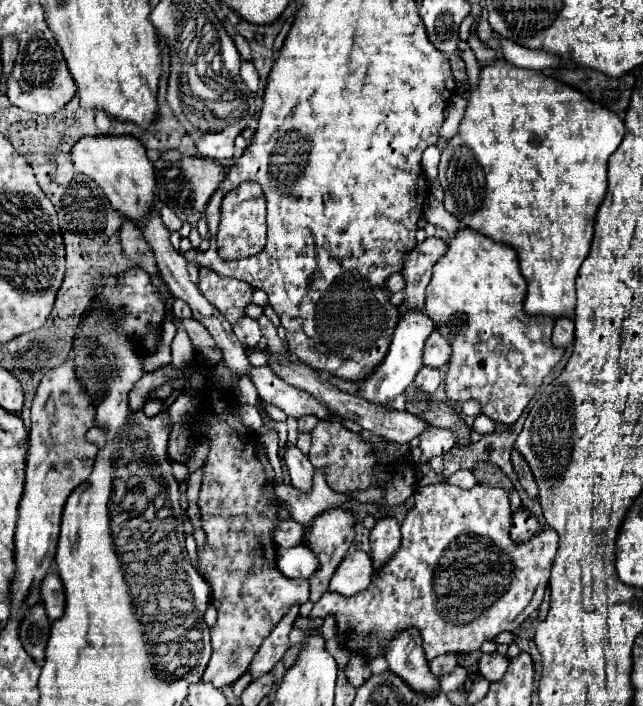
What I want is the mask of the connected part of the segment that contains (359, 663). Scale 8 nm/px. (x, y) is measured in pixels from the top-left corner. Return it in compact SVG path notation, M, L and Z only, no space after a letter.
M358 654L350 658L348 666L344 668L344 674L346 674L346 678L350 680L350 684L354 684L356 688L358 688L358 686L362 686L366 678L370 678L370 670L368 670L368 666L366 666L364 658L360 658Z

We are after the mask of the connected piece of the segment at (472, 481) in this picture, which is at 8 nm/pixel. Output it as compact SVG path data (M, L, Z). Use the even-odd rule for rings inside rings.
M459 470L448 477L448 483L452 484L452 486L458 486L468 490L474 487L478 482L471 471Z

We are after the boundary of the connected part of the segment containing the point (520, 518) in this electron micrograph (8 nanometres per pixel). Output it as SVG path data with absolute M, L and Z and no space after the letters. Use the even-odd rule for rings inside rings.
M518 508L518 512L512 516L512 528L510 528L510 536L514 544L522 544L528 542L536 532L538 532L538 520L536 516L532 516L526 508Z

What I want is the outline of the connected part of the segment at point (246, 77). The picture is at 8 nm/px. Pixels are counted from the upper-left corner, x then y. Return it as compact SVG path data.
M242 60L240 76L242 76L244 84L246 84L246 86L248 86L252 92L256 92L256 90L258 90L258 72L256 72L256 68L254 68L254 64L252 64L252 62Z

